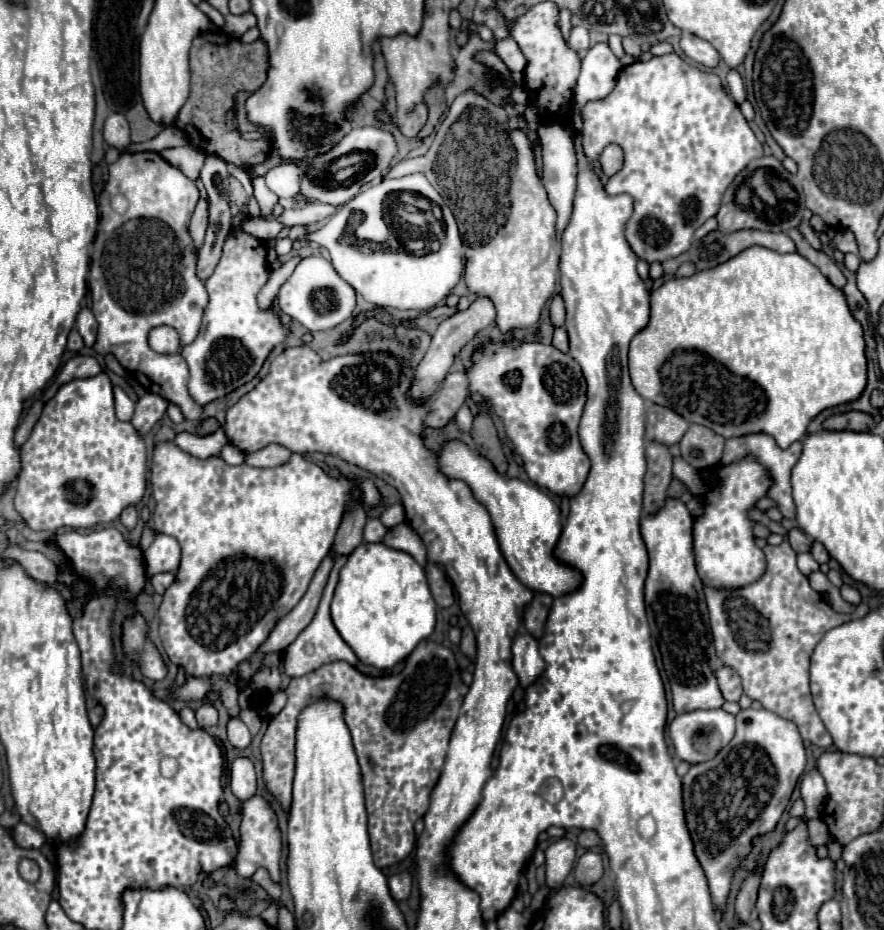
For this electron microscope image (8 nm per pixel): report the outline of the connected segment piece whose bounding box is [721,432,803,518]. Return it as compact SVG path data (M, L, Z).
M757 432L757 434L749 434L749 436L729 438L727 444L725 444L721 462L723 462L723 464L729 464L729 462L741 460L741 458L747 456L747 454L753 454L753 456L769 470L769 474L771 474L771 478L773 478L773 486L771 486L771 490L769 490L769 498L773 498L773 500L779 504L779 510L783 512L785 518L793 518L793 516L795 516L795 504L793 504L793 496L791 496L789 476L791 476L791 468L797 464L799 456L801 456L801 448L803 448L801 442L793 442L789 448L779 448L777 442L773 440L773 436L769 436L769 434L765 434L765 432Z

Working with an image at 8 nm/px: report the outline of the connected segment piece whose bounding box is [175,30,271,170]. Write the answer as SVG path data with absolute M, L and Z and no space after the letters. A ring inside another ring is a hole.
M207 30L199 34L191 46L191 96L187 98L175 122L177 128L187 134L191 146L199 148L205 154L215 154L227 162L233 162L245 170L263 162L271 152L269 140L243 140L239 138L239 132L233 132L233 146L227 146L227 140L231 140L231 132L227 130L225 116L235 104L235 94L239 90L259 88L265 82L267 70L269 50L265 48L263 40L245 44L239 38L231 38L229 34L225 36L225 32L221 30ZM263 150L265 158L259 156Z

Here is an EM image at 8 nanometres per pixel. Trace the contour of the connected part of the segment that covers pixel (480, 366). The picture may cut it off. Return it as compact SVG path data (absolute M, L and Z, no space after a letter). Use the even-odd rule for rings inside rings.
M507 342L477 352L467 376L473 400L491 404L503 418L505 434L521 454L529 480L555 494L575 496L589 474L589 458L577 436L587 390L579 364L553 346Z

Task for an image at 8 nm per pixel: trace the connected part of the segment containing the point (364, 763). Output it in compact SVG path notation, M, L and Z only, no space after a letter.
M423 640L407 658L403 672L395 676L371 678L355 670L349 662L331 662L301 678L293 678L285 692L287 704L271 718L261 740L263 780L267 790L275 794L285 810L289 810L295 774L297 716L319 694L341 700L363 772L375 864L377 868L385 868L405 860L415 848L413 822L429 808L429 794L439 780L449 736L457 722L463 696L467 694L453 652L437 642Z

